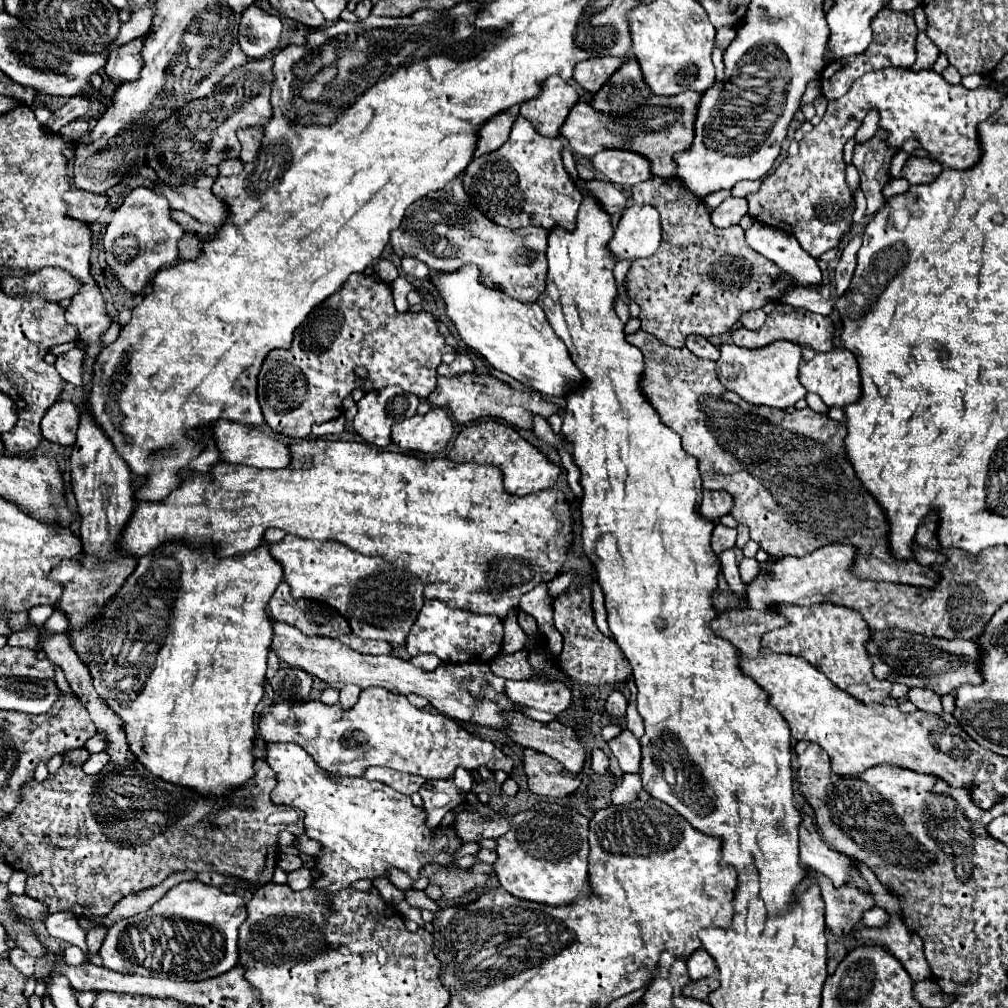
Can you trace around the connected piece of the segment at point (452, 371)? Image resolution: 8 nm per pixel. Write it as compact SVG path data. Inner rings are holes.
M457 353L457 359L455 359L451 365L441 363L439 369L437 369L437 373L447 377L447 375L459 375L459 373L465 373L465 371L473 371L473 369L475 369L475 367L473 367L471 357L469 357L467 353Z

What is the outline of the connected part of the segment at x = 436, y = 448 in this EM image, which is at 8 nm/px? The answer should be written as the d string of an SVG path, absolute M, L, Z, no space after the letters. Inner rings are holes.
M431 409L427 415L413 415L393 425L393 443L403 451L441 453L451 435L453 421L443 409Z

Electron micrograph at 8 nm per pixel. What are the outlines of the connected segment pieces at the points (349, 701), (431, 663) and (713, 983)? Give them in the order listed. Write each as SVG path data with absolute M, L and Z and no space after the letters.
M353 685L341 687L341 701L339 701L339 705L341 705L343 709L351 709L351 707L357 703L361 691L361 689L355 689Z
M425 653L425 655L417 655L417 657L409 657L409 663L411 663L411 665L415 665L415 667L419 667L419 669L433 671L433 669L437 669L437 667L439 667L439 663L441 663L441 661L439 661L435 655Z
M699 979L699 981L691 981L683 989L683 995L693 997L693 999L699 999L699 1001L707 1001L709 993L715 991L717 987L719 987L719 981L717 979Z

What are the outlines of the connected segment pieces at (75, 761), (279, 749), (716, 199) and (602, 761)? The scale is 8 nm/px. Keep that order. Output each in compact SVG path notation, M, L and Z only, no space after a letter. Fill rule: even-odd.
M85 747L67 749L67 751L63 753L63 763L67 763L67 765L83 765L89 757L91 757L91 753L89 753Z
M269 743L267 745L267 763L273 769L275 779L277 779L277 785L271 791L271 801L303 811L307 837L311 837L323 845L323 853L319 855L317 867L315 867L323 873L323 877L313 881L315 889L339 891L339 889L351 887L351 883L357 879L385 877L385 871L389 867L403 869L409 877L417 879L419 869L427 863L437 861L437 863L447 865L451 861L451 855L463 843L451 827L447 831L441 831L441 829L429 831L425 827L425 817L427 817L425 809L413 807L413 803L407 795L397 793L395 789L391 789L383 783L367 781L363 777L335 777L335 775L319 769L319 765L315 761L311 761L311 757L307 757L307 753L303 753L303 749L299 749L299 745Z
M717 191L717 193L711 193L711 195L707 195L703 201L705 201L707 209L709 209L709 211L713 211L713 209L717 209L717 207L721 205L721 201L723 201L723 199L727 199L729 195L731 195L729 191Z
M593 749L591 751L591 769L595 775L605 775L609 767L609 759L601 749Z

